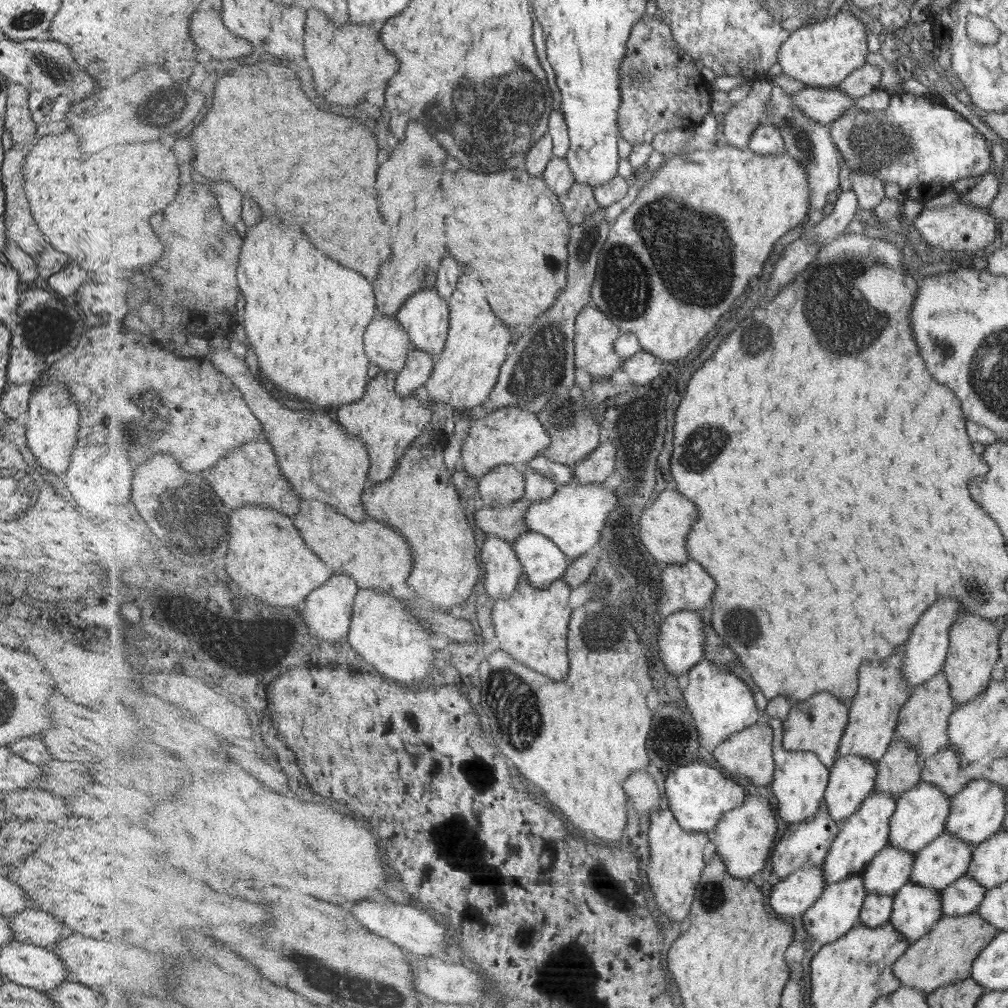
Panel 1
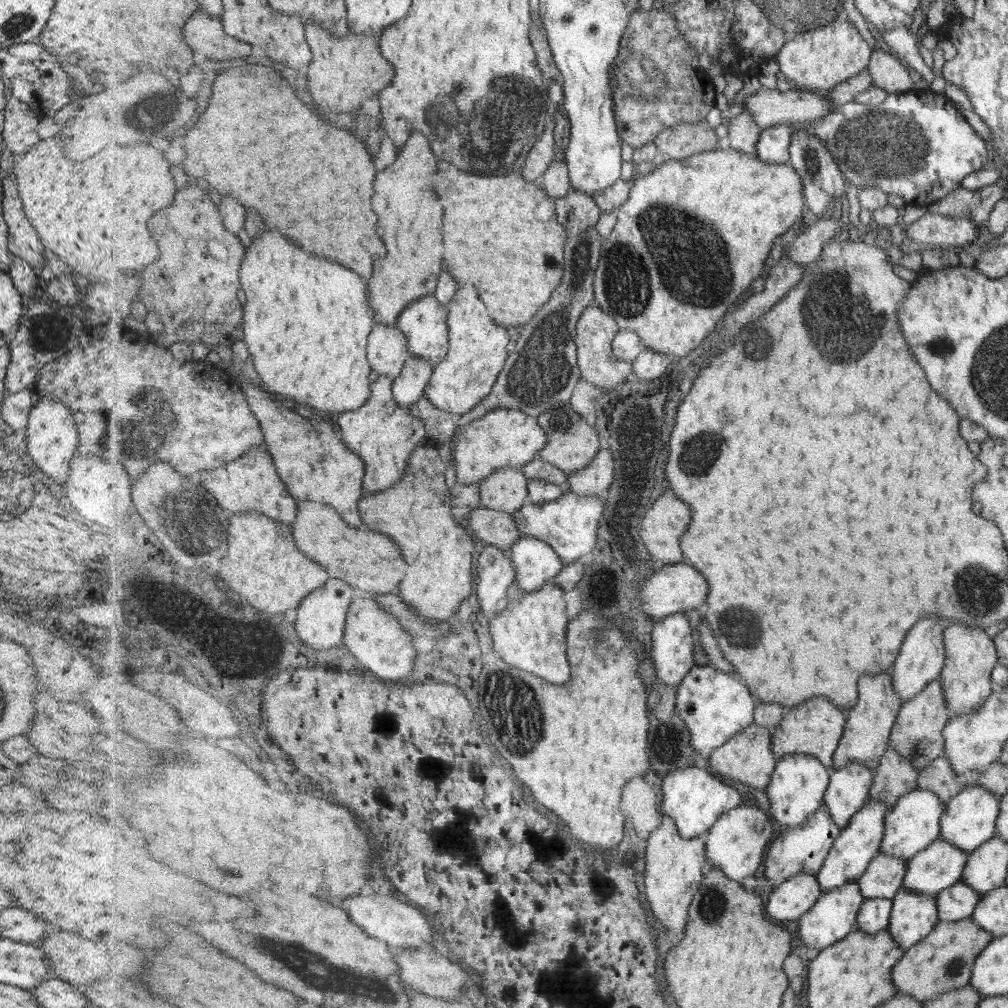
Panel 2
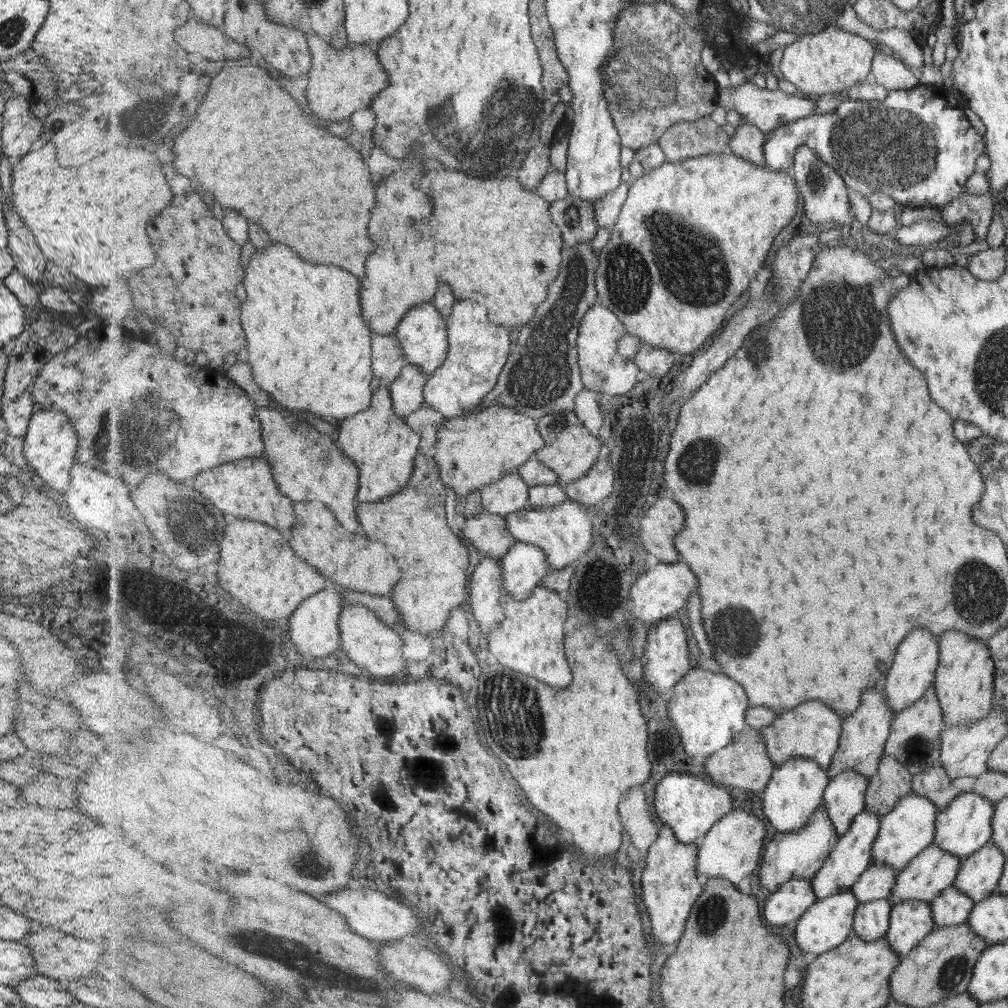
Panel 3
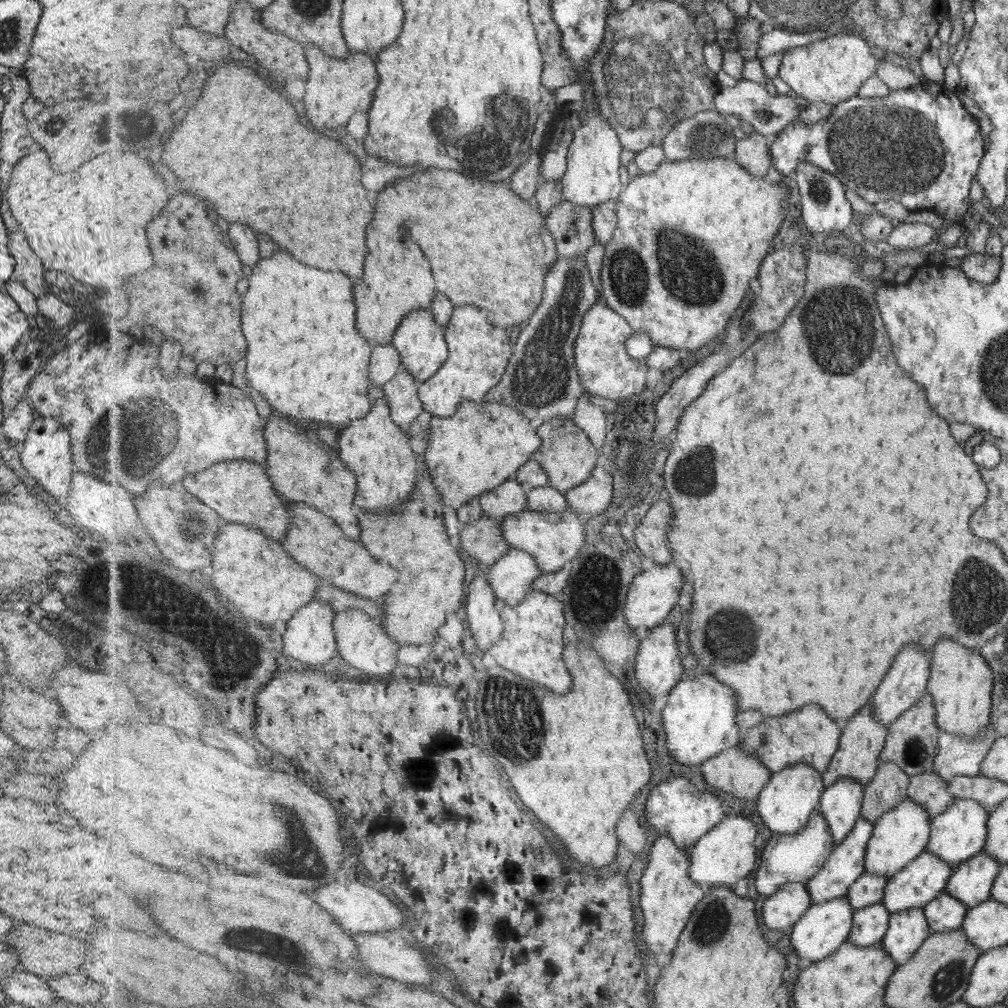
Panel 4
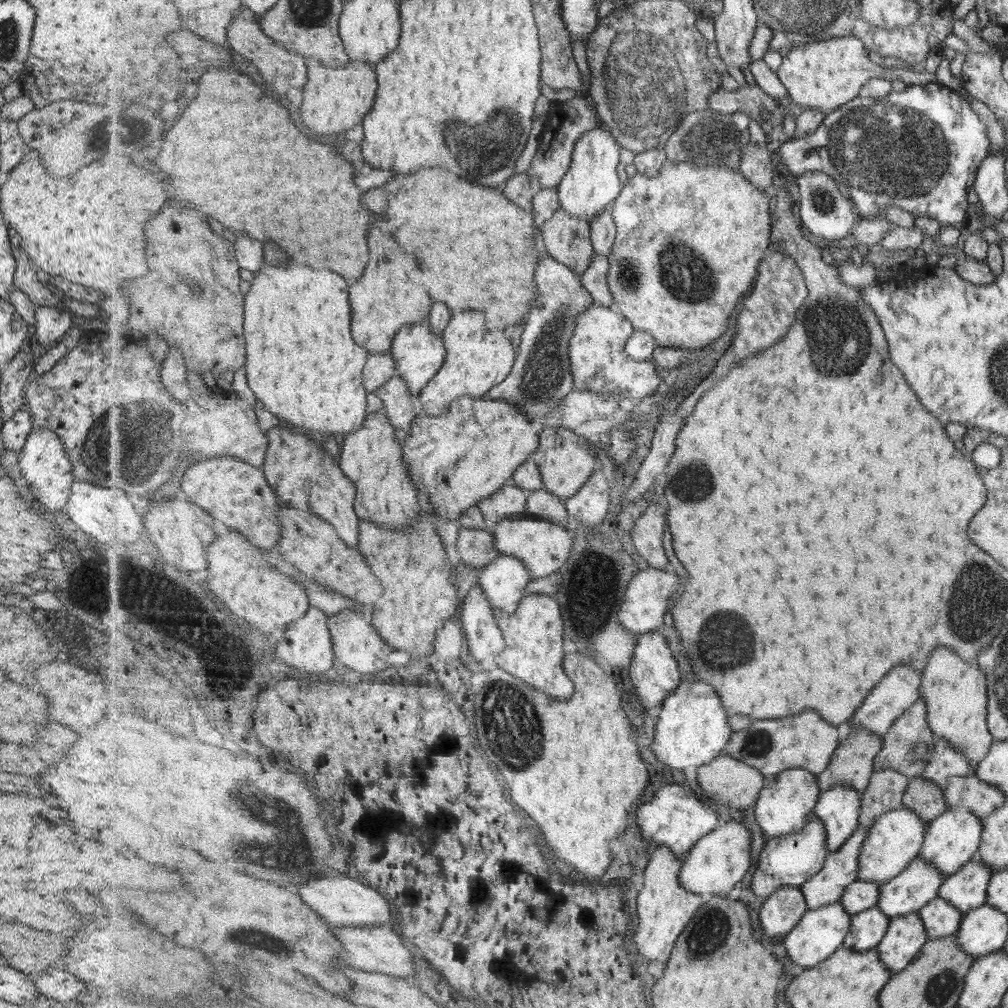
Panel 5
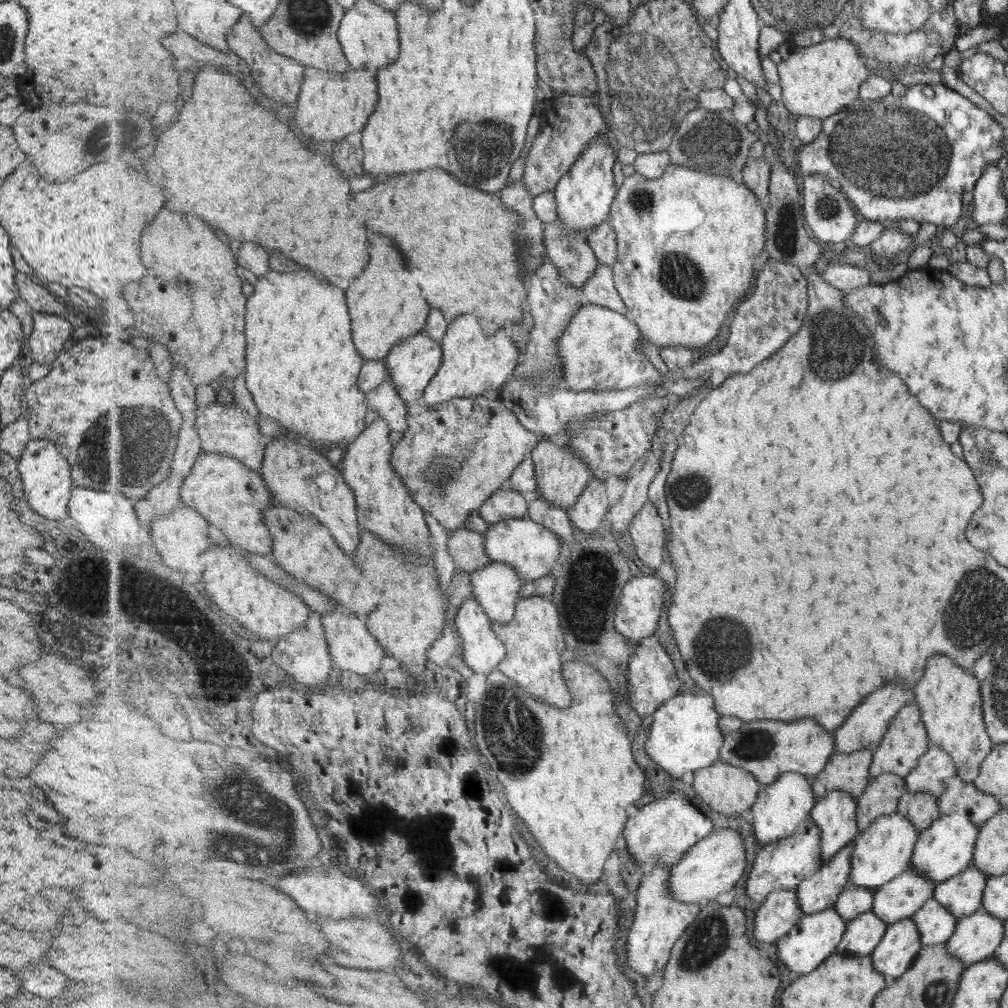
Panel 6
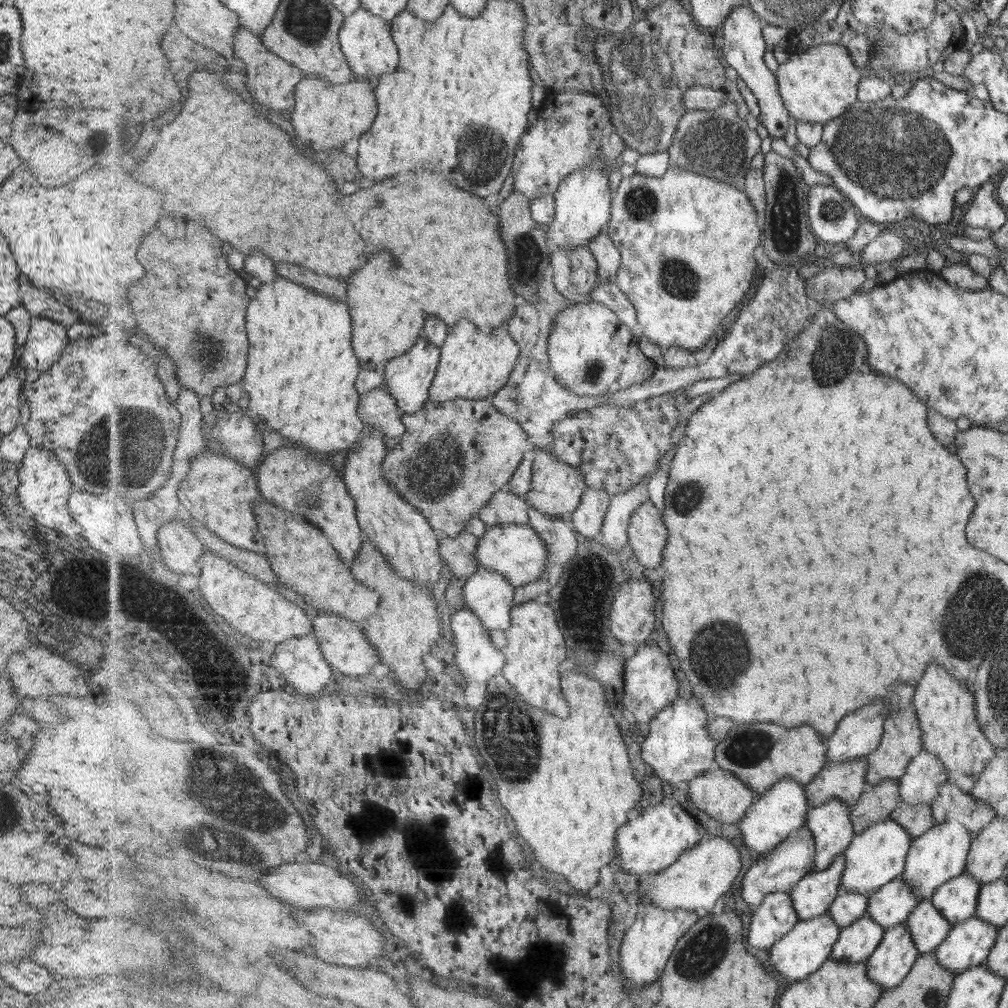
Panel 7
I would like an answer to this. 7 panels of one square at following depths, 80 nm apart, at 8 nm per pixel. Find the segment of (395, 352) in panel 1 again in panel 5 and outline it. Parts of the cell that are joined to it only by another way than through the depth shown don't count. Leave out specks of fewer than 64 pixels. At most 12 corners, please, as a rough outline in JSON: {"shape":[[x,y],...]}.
{"shape":[[391,352],[371,354],[363,372],[375,393],[396,375]]}

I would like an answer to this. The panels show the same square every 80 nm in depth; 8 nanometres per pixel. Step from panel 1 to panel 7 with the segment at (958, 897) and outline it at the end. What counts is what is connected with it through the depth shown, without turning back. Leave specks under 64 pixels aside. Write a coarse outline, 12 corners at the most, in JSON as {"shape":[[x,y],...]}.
{"shape":[[930,899],[906,924],[921,954],[935,950],[953,928]]}

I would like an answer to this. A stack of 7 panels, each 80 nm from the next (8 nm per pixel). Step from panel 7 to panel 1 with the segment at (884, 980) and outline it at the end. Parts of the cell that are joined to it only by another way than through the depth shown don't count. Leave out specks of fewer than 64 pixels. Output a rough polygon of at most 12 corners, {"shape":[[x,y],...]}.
{"shape":[[909,881],[891,922],[913,944],[943,916],[943,892]]}

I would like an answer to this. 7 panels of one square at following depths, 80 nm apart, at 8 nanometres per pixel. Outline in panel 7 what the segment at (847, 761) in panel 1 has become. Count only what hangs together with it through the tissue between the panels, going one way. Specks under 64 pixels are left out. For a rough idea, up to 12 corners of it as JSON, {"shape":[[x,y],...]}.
{"shape":[[831,799],[808,812],[816,864],[827,870],[857,833],[852,809]]}

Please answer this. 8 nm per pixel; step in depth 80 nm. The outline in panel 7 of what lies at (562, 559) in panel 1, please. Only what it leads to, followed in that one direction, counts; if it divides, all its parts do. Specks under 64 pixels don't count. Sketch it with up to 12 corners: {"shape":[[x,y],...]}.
{"shape":[[479,569],[465,604],[489,629],[512,627],[515,585]]}

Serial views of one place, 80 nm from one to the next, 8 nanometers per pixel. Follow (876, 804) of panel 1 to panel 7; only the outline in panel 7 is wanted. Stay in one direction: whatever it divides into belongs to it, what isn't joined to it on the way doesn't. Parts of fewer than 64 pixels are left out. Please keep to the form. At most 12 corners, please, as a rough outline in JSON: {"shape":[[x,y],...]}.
{"shape":[[845,856],[790,892],[800,920],[829,912],[841,893]]}

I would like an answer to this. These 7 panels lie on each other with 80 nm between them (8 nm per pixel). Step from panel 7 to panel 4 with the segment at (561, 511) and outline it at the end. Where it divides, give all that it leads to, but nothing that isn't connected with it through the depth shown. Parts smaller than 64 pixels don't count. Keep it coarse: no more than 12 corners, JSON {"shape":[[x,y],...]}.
{"shape":[[572,416],[539,428],[533,458],[565,493],[583,484],[599,452]]}

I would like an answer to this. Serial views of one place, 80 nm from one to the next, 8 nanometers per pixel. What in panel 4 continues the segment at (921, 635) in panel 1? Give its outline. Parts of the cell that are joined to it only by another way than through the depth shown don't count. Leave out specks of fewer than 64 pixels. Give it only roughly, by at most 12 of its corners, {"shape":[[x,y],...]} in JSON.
{"shape":[[909,644],[871,698],[888,727],[927,693],[932,652]]}

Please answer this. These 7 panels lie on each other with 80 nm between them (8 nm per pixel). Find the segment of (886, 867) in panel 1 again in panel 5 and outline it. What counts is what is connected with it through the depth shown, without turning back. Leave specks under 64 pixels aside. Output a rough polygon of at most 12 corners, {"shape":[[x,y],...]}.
{"shape":[[857,881],[841,904],[851,916],[877,906],[880,884]]}

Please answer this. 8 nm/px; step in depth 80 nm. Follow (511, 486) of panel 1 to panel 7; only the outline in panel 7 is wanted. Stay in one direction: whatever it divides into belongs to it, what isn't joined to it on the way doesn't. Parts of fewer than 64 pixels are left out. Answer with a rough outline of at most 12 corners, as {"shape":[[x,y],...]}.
{"shape":[[497,490],[479,516],[486,527],[527,524],[524,496]]}

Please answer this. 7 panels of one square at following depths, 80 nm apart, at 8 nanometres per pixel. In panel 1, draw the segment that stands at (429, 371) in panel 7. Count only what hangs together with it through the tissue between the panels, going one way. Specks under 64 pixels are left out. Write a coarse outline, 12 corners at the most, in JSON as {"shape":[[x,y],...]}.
{"shape":[[421,288],[398,319],[414,348],[436,359],[450,333],[450,304]]}

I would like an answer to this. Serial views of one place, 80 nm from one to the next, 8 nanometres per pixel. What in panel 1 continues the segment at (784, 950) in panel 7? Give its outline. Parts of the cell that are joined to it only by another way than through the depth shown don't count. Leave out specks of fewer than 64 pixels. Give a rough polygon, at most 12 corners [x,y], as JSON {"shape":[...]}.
{"shape":[[862,875],[827,885],[803,916],[818,946],[861,922]]}

